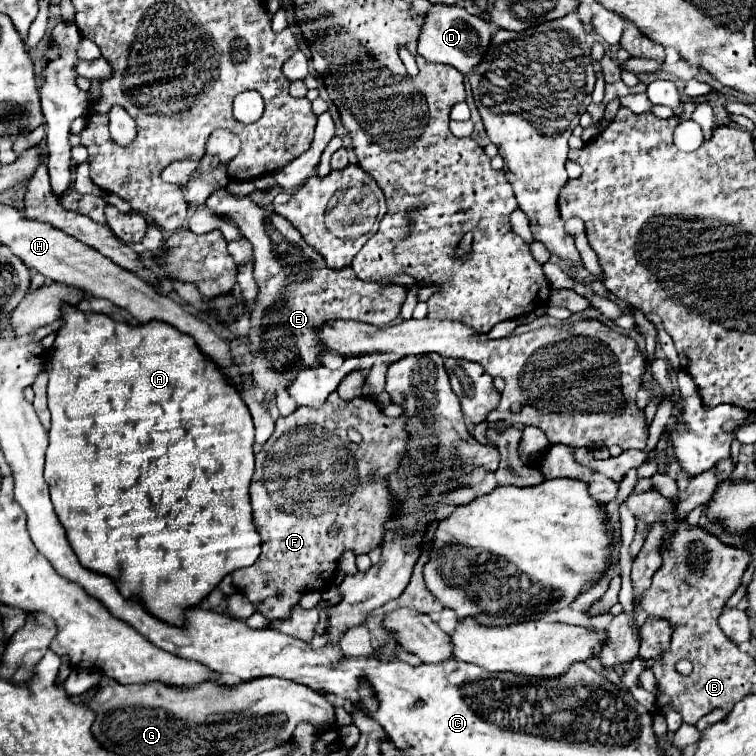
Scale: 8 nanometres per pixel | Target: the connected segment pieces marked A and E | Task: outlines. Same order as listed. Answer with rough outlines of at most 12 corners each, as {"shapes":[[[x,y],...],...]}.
{"shapes":[[[64,305],[44,479],[184,625],[262,541],[254,425],[172,325]],[[226,189],[206,207],[254,249],[256,387],[318,367],[324,323],[384,327],[402,285],[328,269],[270,207]]]}

